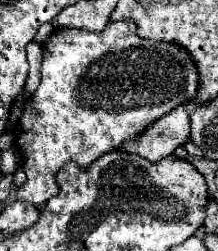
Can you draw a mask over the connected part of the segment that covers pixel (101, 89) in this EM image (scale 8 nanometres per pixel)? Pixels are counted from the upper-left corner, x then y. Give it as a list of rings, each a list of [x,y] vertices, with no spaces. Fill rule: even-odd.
[[[114,21],[100,33],[90,33],[86,29],[52,31],[42,45],[42,81],[28,97],[18,121],[16,147],[22,157],[26,183],[18,187],[16,199],[40,209],[58,193],[56,173],[66,161],[88,167],[104,153],[118,149],[124,141],[136,139],[148,123],[160,119],[160,115],[170,113],[178,105],[192,101],[192,97],[196,97],[196,81],[196,67],[184,49],[168,45],[166,41],[144,41],[136,37],[136,25],[132,25],[132,21]]]

